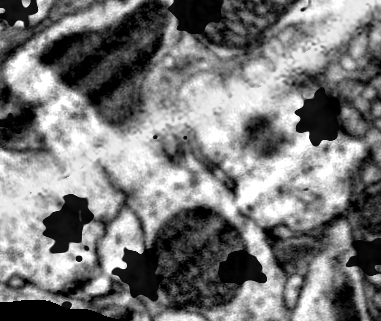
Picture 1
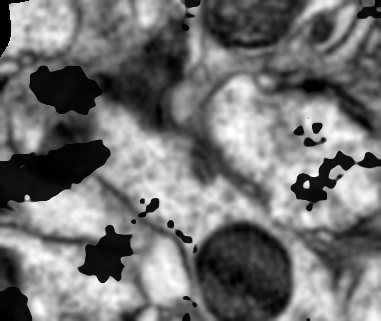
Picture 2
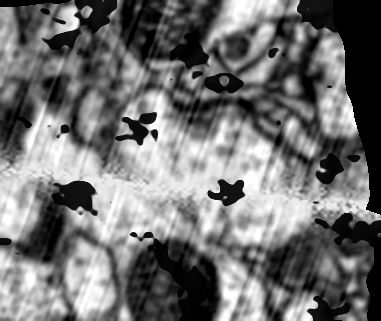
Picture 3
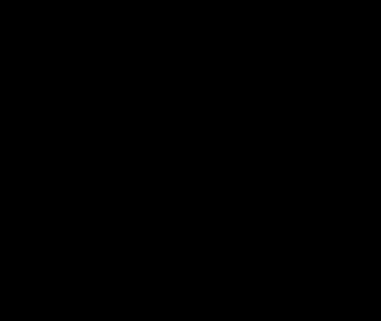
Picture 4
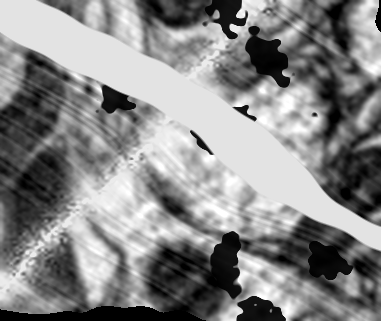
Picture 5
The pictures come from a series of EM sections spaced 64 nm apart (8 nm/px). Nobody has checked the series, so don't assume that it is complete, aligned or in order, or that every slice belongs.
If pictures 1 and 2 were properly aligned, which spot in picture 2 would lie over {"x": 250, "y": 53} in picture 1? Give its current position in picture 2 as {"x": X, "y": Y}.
{"x": 279, "y": 48}

